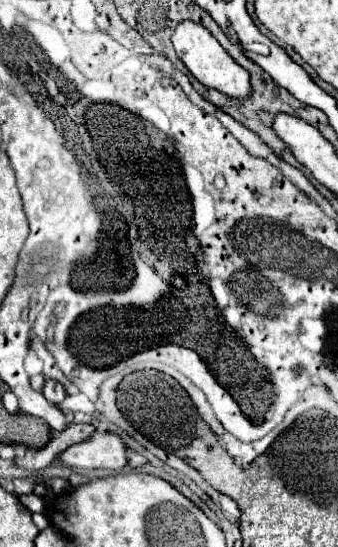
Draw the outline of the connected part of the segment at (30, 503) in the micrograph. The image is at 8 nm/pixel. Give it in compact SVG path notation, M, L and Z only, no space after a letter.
M25 494L25 496L19 496L21 504L29 510L29 512L43 512L45 510L45 500L41 496L35 496L35 494Z

